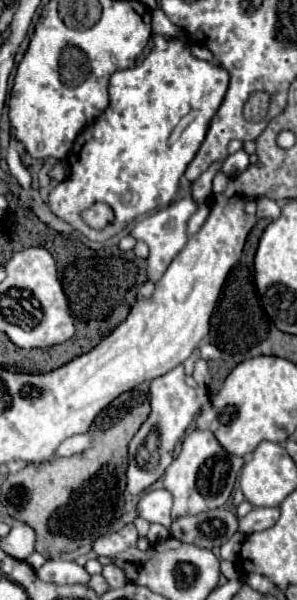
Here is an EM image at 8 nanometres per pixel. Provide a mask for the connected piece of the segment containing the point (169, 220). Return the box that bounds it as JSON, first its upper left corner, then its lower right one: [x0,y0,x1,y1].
[132,196,198,284]

